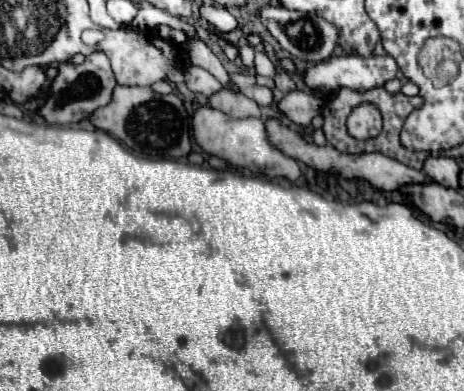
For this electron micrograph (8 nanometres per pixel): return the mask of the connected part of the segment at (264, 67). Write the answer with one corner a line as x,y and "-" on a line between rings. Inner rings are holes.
257,50
257,54
255,54
255,70
257,70
259,76
269,76
269,78
273,78
277,68
275,68
275,64
271,62
271,58
269,58
263,50

